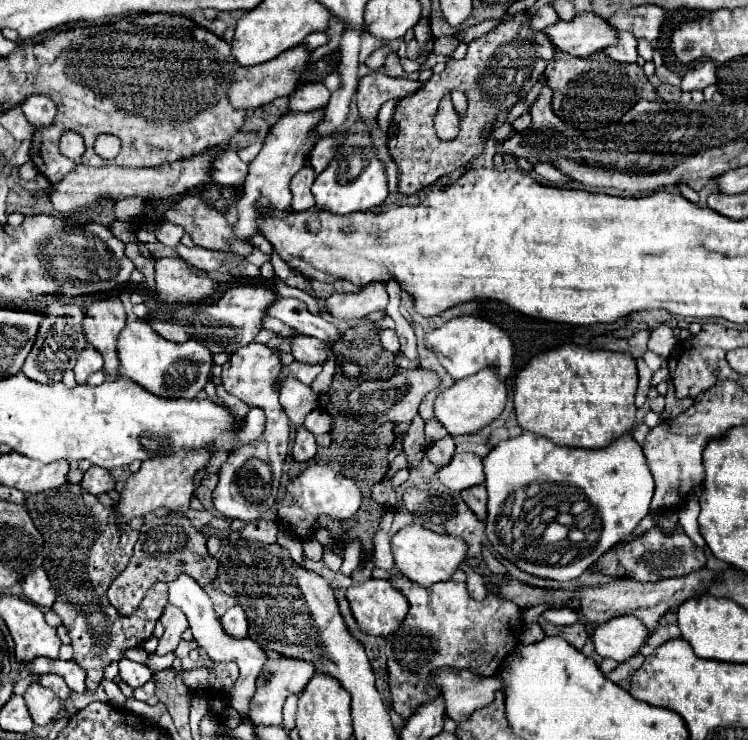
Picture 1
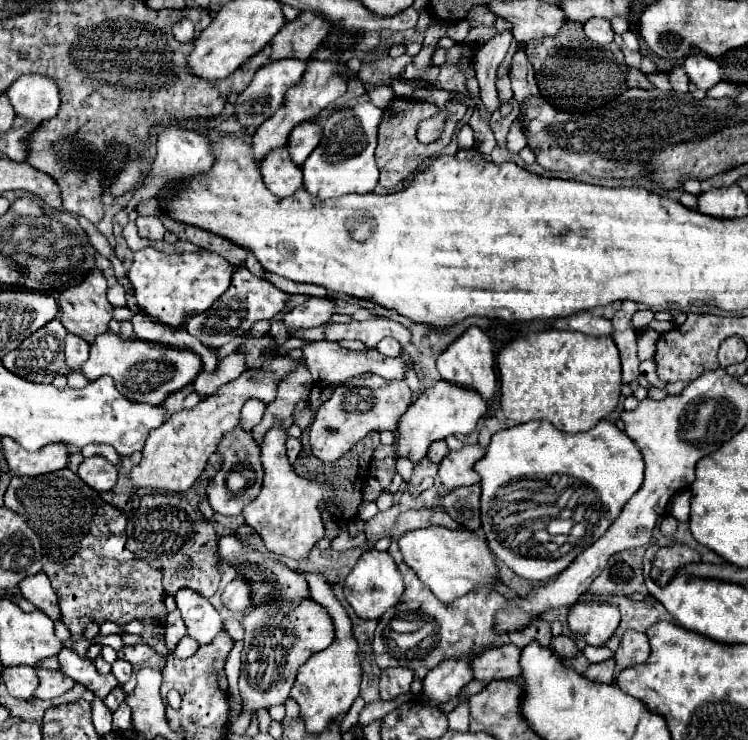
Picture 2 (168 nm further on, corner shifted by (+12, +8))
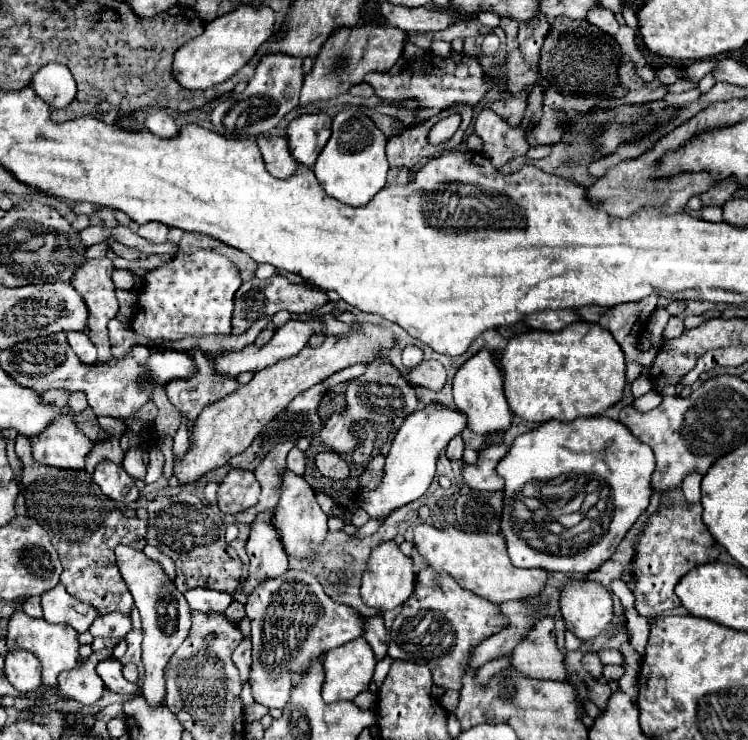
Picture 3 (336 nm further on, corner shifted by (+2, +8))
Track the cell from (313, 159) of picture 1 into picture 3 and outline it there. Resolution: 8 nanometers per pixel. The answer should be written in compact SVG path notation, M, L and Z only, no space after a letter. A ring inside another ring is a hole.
M306 113L292 119L286 129L288 151L292 157L302 165L312 167L330 139L330 125L332 119L324 113Z

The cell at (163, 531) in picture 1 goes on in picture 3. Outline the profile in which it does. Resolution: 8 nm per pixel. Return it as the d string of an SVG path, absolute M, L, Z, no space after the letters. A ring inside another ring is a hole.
M178 493L174 497L158 497L146 505L150 513L148 527L148 543L158 547L166 557L170 557L176 565L176 583L180 583L180 593L186 593L192 587L206 587L216 591L236 591L242 577L242 561L236 551L224 541L224 521L218 507L204 503L194 493Z

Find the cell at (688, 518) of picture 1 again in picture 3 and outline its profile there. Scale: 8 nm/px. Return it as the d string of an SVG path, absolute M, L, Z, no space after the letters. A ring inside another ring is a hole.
M692 471L684 477L682 491L684 491L684 497L688 503L700 501L700 481L702 481L702 473L698 473L698 471Z

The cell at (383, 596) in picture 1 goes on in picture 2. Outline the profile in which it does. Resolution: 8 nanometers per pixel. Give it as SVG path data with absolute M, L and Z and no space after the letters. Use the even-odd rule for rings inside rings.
M364 551L344 581L344 597L352 605L354 613L364 621L380 619L390 607L394 607L400 601L402 591L402 575L398 573L394 559L386 551Z

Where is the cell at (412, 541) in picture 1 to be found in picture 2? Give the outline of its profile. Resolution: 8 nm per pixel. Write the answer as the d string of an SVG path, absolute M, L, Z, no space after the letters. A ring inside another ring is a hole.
M442 525L414 529L414 531L408 531L406 535L402 535L400 551L404 555L404 563L444 603L450 603L452 599L466 595L480 583L490 587L492 581L498 577L494 557L486 545L486 539L478 537L476 533L470 533L470 531L452 531Z

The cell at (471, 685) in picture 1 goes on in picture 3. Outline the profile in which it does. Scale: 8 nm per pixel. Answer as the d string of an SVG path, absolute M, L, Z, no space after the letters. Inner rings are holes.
M542 617L512 651L512 665L532 679L566 681L562 653L556 647L554 619Z

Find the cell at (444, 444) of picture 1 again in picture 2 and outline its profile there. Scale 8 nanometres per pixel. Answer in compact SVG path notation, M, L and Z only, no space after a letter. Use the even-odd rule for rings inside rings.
M436 441L436 443L432 443L432 447L428 449L428 455L426 455L426 459L430 459L430 461L434 461L434 463L440 463L442 459L444 459L444 455L448 453L448 447L446 447L446 443L444 441Z

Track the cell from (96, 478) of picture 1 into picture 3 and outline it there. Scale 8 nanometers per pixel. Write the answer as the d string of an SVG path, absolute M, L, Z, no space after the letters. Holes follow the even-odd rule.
M104 461L96 467L94 483L108 499L114 499L116 503L130 505L140 499L134 479L120 465L114 465L110 461Z

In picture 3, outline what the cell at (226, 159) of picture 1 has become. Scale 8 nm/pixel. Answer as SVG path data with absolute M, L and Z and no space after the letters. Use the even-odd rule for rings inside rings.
M150 111L146 115L146 129L162 139L170 139L178 133L180 127L174 123L172 115L168 115L166 111Z

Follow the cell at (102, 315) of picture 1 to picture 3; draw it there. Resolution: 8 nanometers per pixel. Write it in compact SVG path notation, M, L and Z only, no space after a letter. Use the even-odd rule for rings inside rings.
M108 257L104 259L88 259L82 267L78 267L78 271L72 275L72 287L84 297L88 309L90 309L90 317L88 317L88 337L92 339L92 343L98 349L98 363L106 363L112 359L110 355L110 343L108 343L108 329L106 323L116 317L118 313L118 301L116 301L116 289L112 283L112 271L114 265Z

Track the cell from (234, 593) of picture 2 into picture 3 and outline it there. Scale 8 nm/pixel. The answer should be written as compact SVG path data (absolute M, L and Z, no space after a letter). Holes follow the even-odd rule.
M256 519L250 527L250 537L246 541L246 553L250 557L250 577L246 583L246 593L252 593L252 589L266 577L282 575L282 571L288 569L288 555L270 519Z

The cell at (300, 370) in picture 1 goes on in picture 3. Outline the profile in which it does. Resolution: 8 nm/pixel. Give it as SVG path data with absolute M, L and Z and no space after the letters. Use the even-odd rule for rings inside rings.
M282 443L282 445L276 445L264 459L262 463L256 467L254 475L256 476L260 487L262 487L262 495L260 495L260 501L247 509L234 515L238 523L251 523L254 521L258 513L264 513L264 511L272 511L276 505L278 505L278 487L280 487L280 475L282 471L286 469L286 455L288 451L294 447L294 443Z

